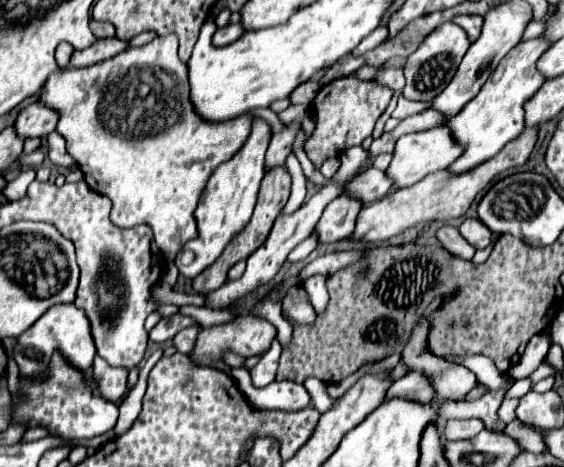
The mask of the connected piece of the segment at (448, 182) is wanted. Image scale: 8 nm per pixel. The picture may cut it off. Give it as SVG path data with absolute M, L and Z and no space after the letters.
M525 127L523 133L517 139L513 139L511 143L507 143L495 157L491 157L489 161L477 165L475 169L471 169L467 173L453 175L451 171L443 169L443 171L427 175L423 181L419 181L411 187L391 191L381 201L365 205L363 211L359 211L359 219L357 219L357 227L353 231L353 239L355 241L367 241L367 243L379 243L379 241L387 241L389 237L399 235L407 227L413 227L421 221L431 221L431 219L449 221L449 219L457 219L457 217L465 215L467 209L471 207L475 195L483 187L487 187L497 175L501 175L503 171L507 171L511 167L521 167L521 165L527 163L533 147L537 143L537 133L539 133L539 127Z

